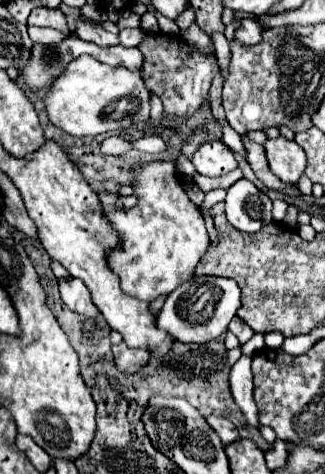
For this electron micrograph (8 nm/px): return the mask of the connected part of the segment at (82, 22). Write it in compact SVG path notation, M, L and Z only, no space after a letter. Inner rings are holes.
M76 18L76 36L80 36L82 40L92 40L98 46L114 46L118 44L118 36L112 32L106 32L102 26L98 26L98 22L92 22L88 18Z

